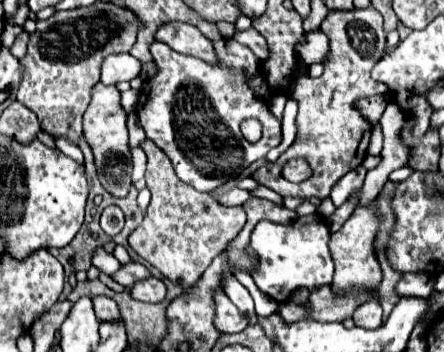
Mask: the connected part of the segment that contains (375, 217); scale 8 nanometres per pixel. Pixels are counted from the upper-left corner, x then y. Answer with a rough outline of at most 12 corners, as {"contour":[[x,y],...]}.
{"contour":[[377,199],[331,235],[335,293],[375,289]]}

